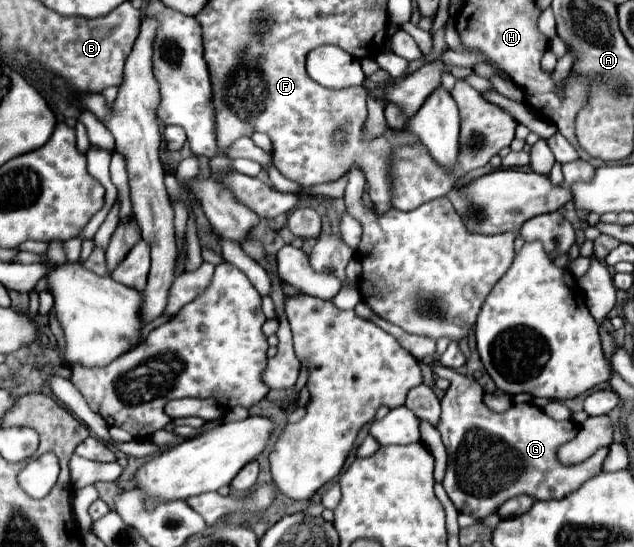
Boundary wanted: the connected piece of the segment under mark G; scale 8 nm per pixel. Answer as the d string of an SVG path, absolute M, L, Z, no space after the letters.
M433 366L433 372L451 383L441 400L443 412L437 430L449 456L443 488L459 512L481 520L495 514L509 498L521 494L535 496L537 500L561 500L601 472L609 448L599 448L591 458L575 466L559 464L557 470L557 446L569 442L579 432L579 424L573 420L555 422L541 408L527 402L511 404L511 408L501 414L493 412L483 402L483 388L475 378L461 376L444 366Z

